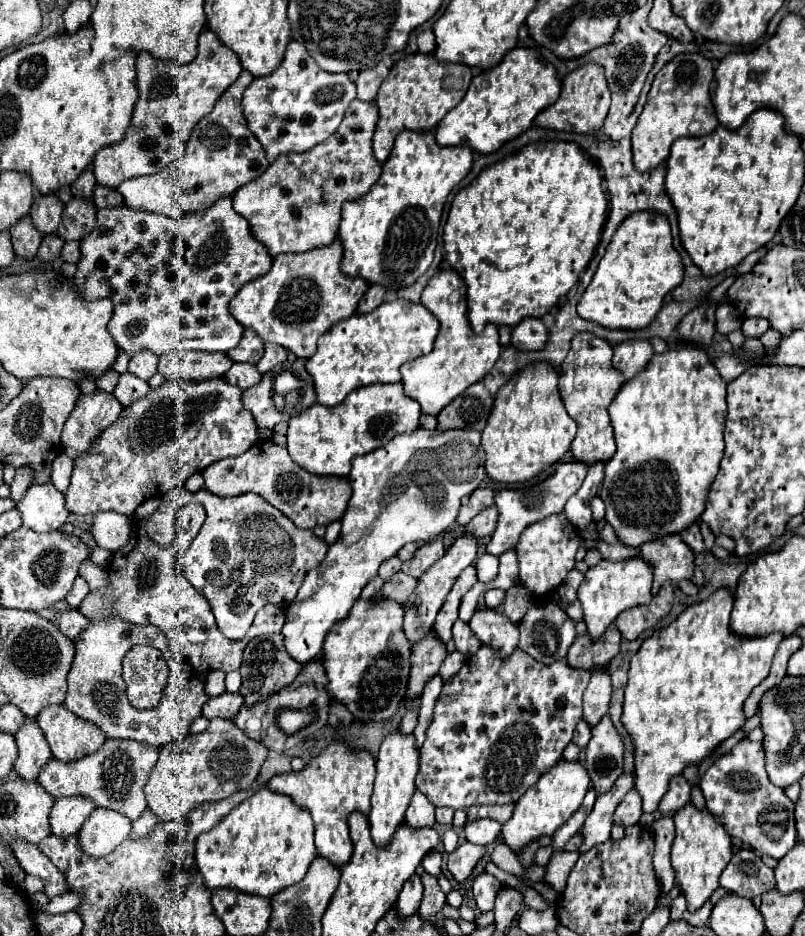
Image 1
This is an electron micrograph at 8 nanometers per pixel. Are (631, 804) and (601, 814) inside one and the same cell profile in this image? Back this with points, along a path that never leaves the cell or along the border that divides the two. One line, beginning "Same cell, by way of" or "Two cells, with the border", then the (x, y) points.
Two cells, with the border (615, 824), (613, 820), (613, 814), (616, 810), (616, 807), (620, 804), (620, 801), (630, 791), (635, 790)

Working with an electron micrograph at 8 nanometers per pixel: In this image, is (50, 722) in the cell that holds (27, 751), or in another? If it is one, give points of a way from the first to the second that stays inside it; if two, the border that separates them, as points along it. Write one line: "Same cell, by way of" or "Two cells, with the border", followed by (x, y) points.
Two cells, with the border (36, 717), (38, 723), (40, 724), (41, 730), (44, 732), (46, 741), (48, 742), (50, 749), (52, 750), (53, 758)

